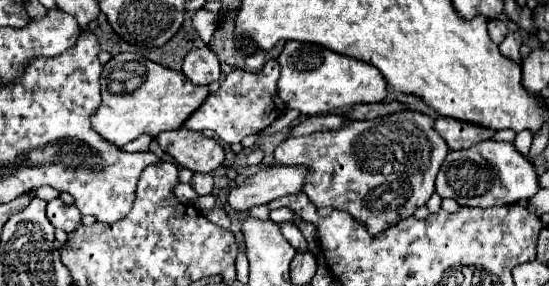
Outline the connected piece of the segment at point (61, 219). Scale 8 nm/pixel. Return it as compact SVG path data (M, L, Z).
M51 199L47 203L47 217L53 223L53 227L63 229L65 233L71 233L81 223L81 213L75 205L65 205L61 199Z

